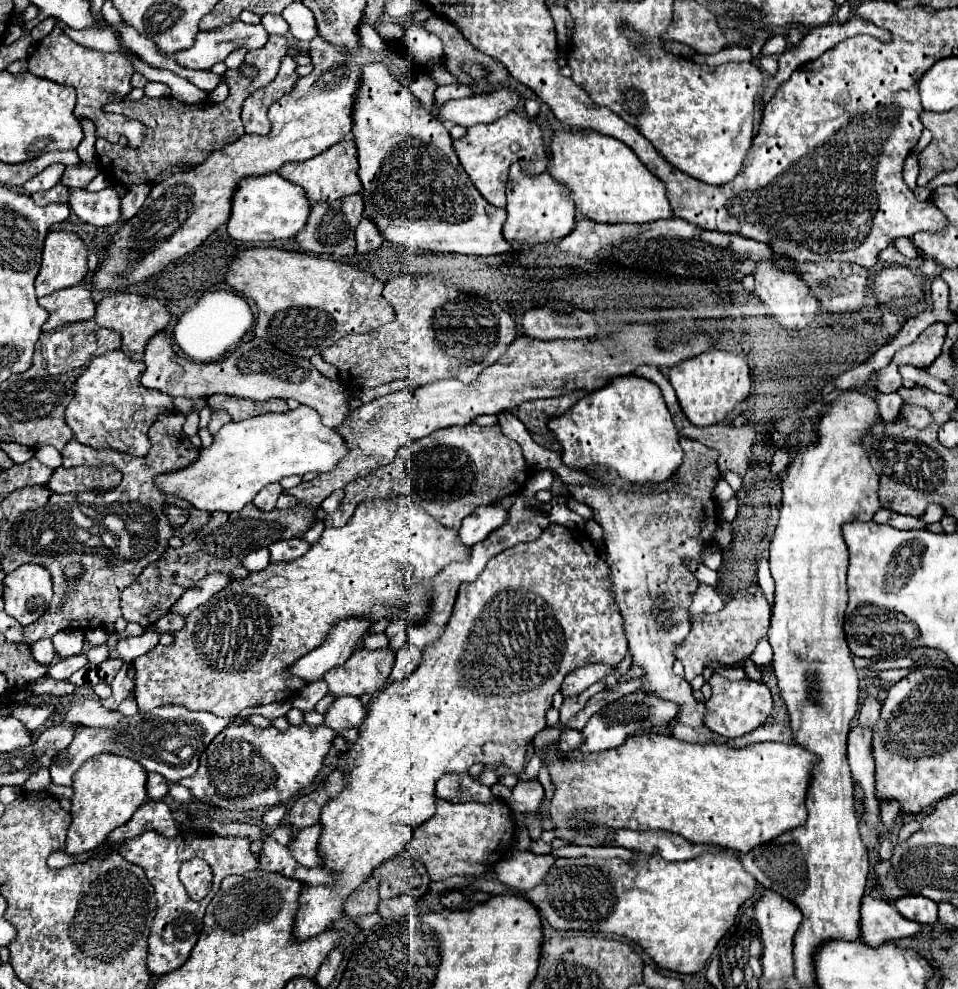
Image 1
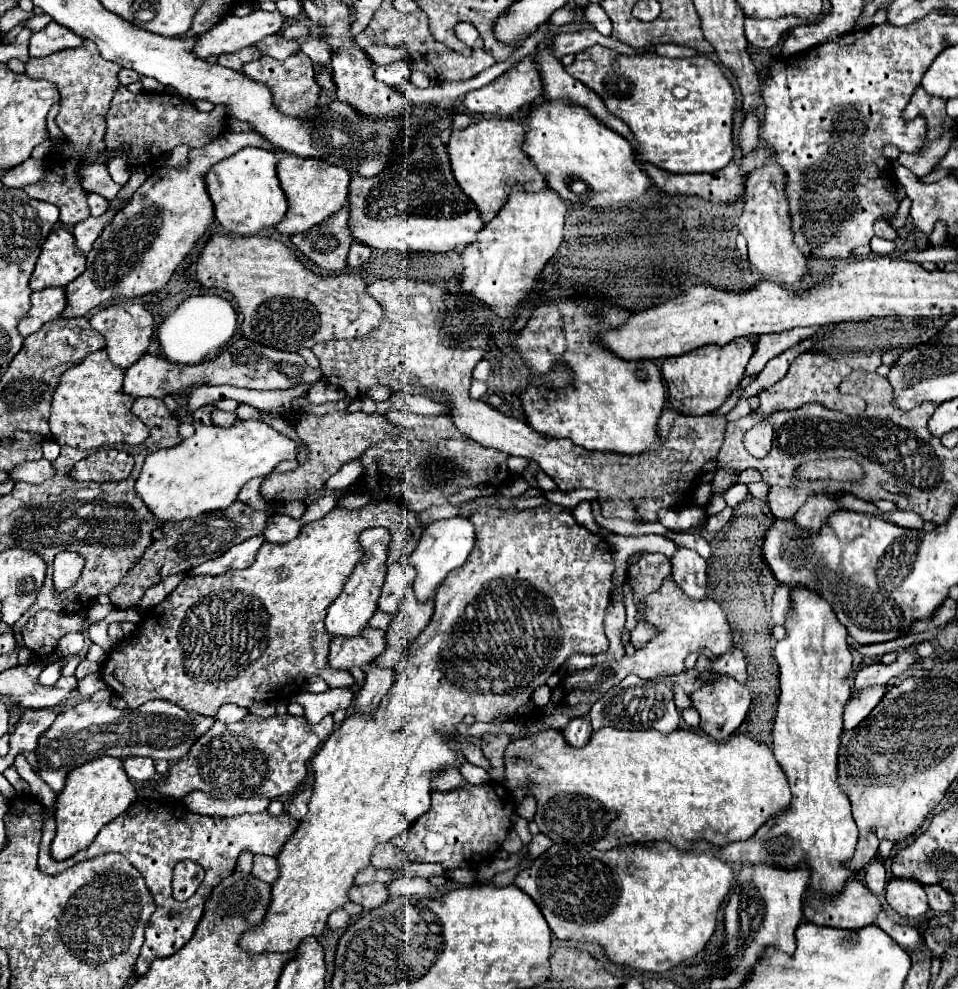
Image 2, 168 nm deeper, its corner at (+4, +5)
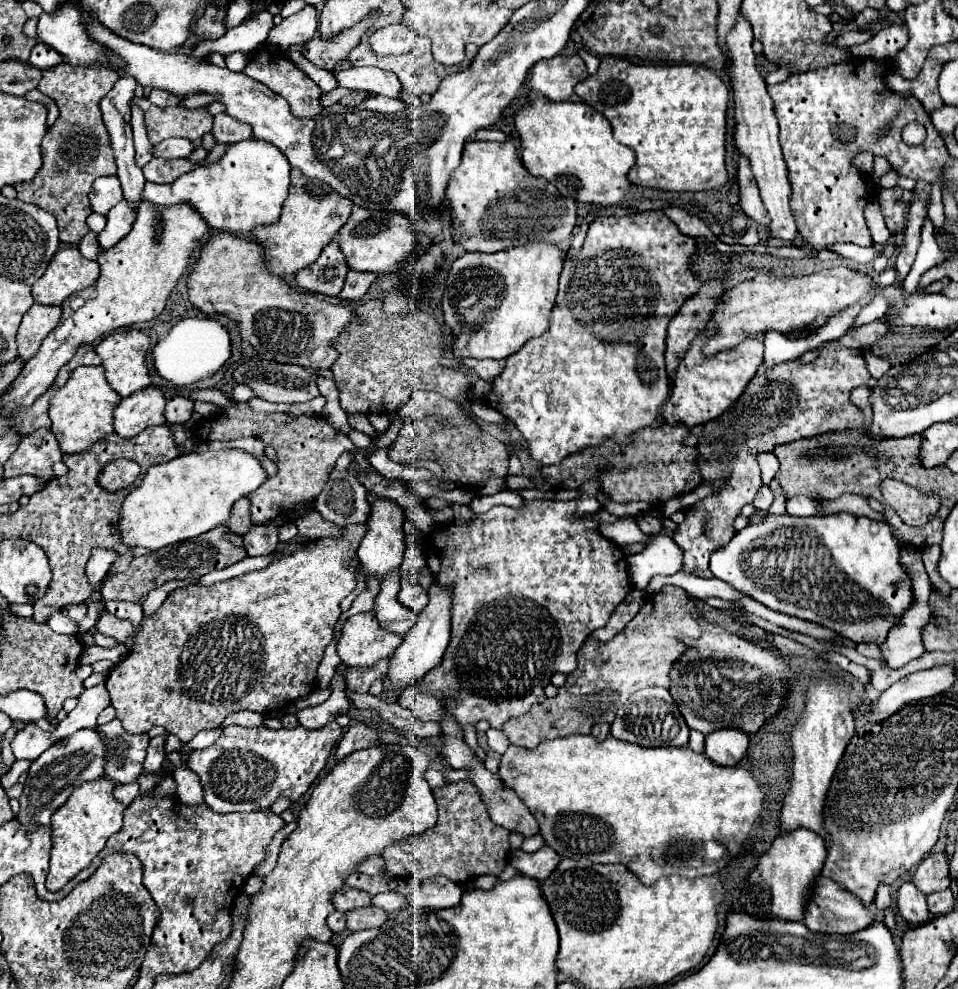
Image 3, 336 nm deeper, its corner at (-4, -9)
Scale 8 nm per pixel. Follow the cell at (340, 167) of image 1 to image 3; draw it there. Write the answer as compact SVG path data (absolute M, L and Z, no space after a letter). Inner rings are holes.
M300 169L290 171L290 189L282 205L280 221L274 225L258 227L252 235L260 241L266 253L266 261L272 273L276 275L294 275L296 271L312 265L320 251L332 241L332 237L344 227L348 215L352 213L352 201L340 197L332 187L320 183L320 179L308 179Z

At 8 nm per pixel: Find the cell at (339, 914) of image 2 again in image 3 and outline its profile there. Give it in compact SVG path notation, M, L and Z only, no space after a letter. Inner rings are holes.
M334 911L330 917L328 917L328 927L334 931L334 933L342 933L346 929L346 915L340 913L340 911Z

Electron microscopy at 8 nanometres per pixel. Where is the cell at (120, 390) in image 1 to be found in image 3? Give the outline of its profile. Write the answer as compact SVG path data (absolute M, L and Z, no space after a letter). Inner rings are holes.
M78 367L66 381L66 385L52 397L48 415L52 419L52 433L58 439L62 453L76 455L98 443L106 435L114 433L114 409L120 405L122 397L112 391L106 381L104 367Z

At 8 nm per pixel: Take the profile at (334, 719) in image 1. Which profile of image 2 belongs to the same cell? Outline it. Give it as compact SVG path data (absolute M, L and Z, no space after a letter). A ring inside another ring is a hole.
M326 689L324 693L300 691L292 695L290 701L296 701L304 707L304 717L310 723L318 723L322 717L334 713L336 709L348 709L352 705L354 693L350 689Z

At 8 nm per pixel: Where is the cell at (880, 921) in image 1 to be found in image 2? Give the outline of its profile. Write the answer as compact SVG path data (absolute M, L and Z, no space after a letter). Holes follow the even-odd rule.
M848 879L844 889L836 897L816 897L806 901L804 919L816 925L840 927L840 929L860 929L864 925L876 923L882 903L864 883L858 879Z

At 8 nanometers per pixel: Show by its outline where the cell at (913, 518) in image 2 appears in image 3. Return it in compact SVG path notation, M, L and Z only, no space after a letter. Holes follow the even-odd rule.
M844 495L842 499L824 501L824 503L822 503L822 511L824 511L824 513L840 513L840 511L848 511L848 513L854 513L854 515L864 515L864 517L874 519L874 521L886 521L882 513L876 513L876 511L870 509L870 505L868 505L866 499L856 497L856 495Z

